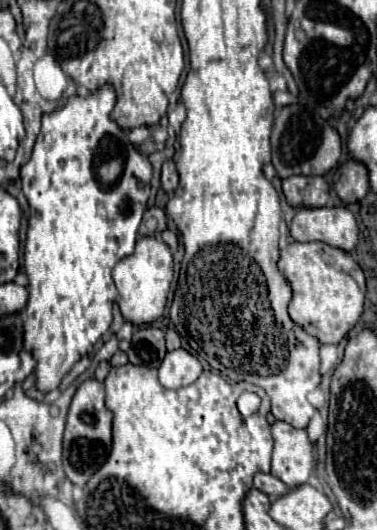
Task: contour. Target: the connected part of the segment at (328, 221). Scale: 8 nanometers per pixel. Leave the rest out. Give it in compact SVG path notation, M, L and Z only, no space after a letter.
M347 207L297 209L289 231L295 241L323 241L347 253L351 253L359 241L357 221Z

